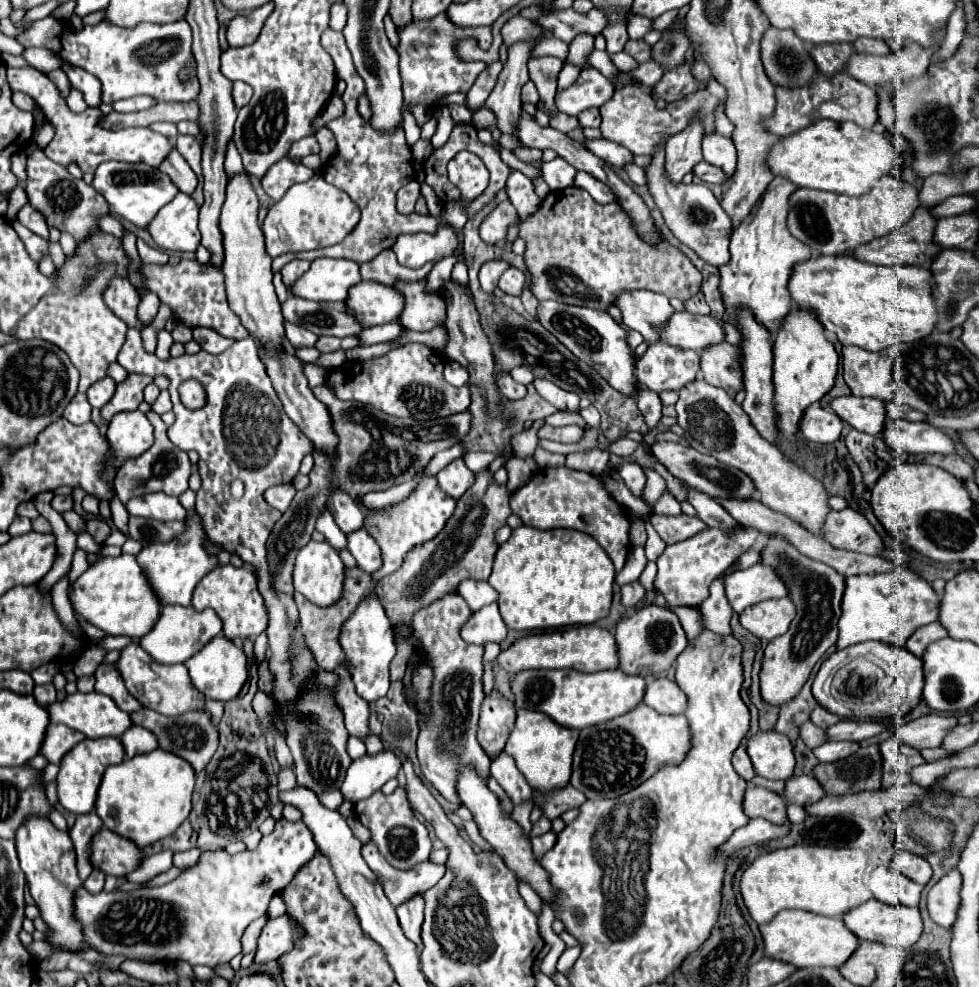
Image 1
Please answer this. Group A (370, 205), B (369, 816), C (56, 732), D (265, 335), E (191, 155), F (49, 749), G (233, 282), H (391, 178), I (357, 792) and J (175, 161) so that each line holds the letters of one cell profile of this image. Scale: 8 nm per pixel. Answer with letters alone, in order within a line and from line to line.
A H
B
C F
D G
E
I
J

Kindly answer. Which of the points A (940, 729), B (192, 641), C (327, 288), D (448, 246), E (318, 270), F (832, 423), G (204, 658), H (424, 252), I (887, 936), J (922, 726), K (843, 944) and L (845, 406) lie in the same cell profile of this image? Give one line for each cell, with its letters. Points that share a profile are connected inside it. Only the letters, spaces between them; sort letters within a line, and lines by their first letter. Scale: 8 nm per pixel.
A J
B
C E
D H
F
G
I
K
L

